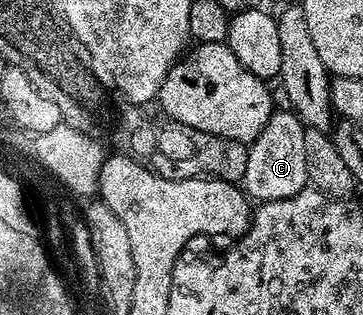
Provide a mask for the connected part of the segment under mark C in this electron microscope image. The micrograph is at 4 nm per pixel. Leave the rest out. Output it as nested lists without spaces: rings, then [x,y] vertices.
[[[291,110],[273,111],[272,116],[262,126],[262,134],[248,145],[246,174],[242,188],[253,201],[274,202],[278,198],[290,198],[303,188],[309,187],[306,174],[305,123]]]

